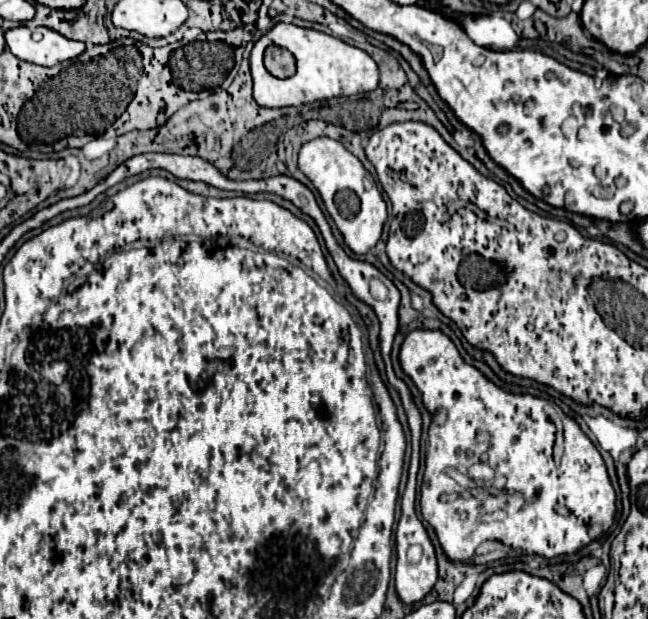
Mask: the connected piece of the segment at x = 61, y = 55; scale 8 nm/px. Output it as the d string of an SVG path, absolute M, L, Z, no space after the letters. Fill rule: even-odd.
M16 27L6 31L8 49L22 61L52 67L76 59L86 51L82 41L72 41L46 27Z

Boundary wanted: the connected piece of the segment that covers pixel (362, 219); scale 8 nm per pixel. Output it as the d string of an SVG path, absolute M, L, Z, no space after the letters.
M318 137L314 141L308 141L300 149L298 157L298 167L300 171L312 181L312 185L318 189L330 217L334 219L336 227L340 229L346 245L356 253L364 255L368 253L382 235L382 227L386 223L386 203L372 179L372 175L364 169L364 165L354 157L342 143L328 139L328 137Z

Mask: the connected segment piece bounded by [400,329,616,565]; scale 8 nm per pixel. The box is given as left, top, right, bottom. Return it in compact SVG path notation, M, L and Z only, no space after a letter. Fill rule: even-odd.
M416 329L408 333L400 347L400 367L422 393L422 403L430 415L434 415L440 409L446 409L444 425L434 425L428 429L426 471L420 487L420 509L422 517L434 527L438 543L452 563L482 565L522 553L540 555L546 559L558 555L574 555L576 551L590 545L592 541L602 537L604 531L610 529L616 515L616 491L610 483L602 455L598 453L594 443L582 433L574 419L560 411L564 429L564 453L556 459L556 427L548 419L544 409L550 401L538 399L534 395L512 395L500 391L478 369L466 365L458 355L454 343L440 331ZM486 433L490 433L490 441L480 443L478 437L486 437ZM466 451L472 451L474 457L468 459ZM470 461L486 461L496 471L496 475L506 477L506 491L500 491L490 497L472 497L472 493L468 493L454 479L444 475L446 467L466 469ZM486 541L500 543L504 549L496 549L492 553L486 553L486 557L478 557L478 547Z

